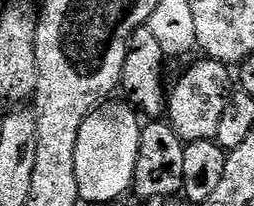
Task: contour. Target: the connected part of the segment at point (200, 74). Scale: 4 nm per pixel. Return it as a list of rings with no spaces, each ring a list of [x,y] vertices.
[[[201,57],[168,91],[168,122],[183,143],[192,141],[216,140],[216,129],[220,125],[220,116],[224,113],[224,105],[228,105],[228,97],[232,90],[232,71],[219,59]]]

